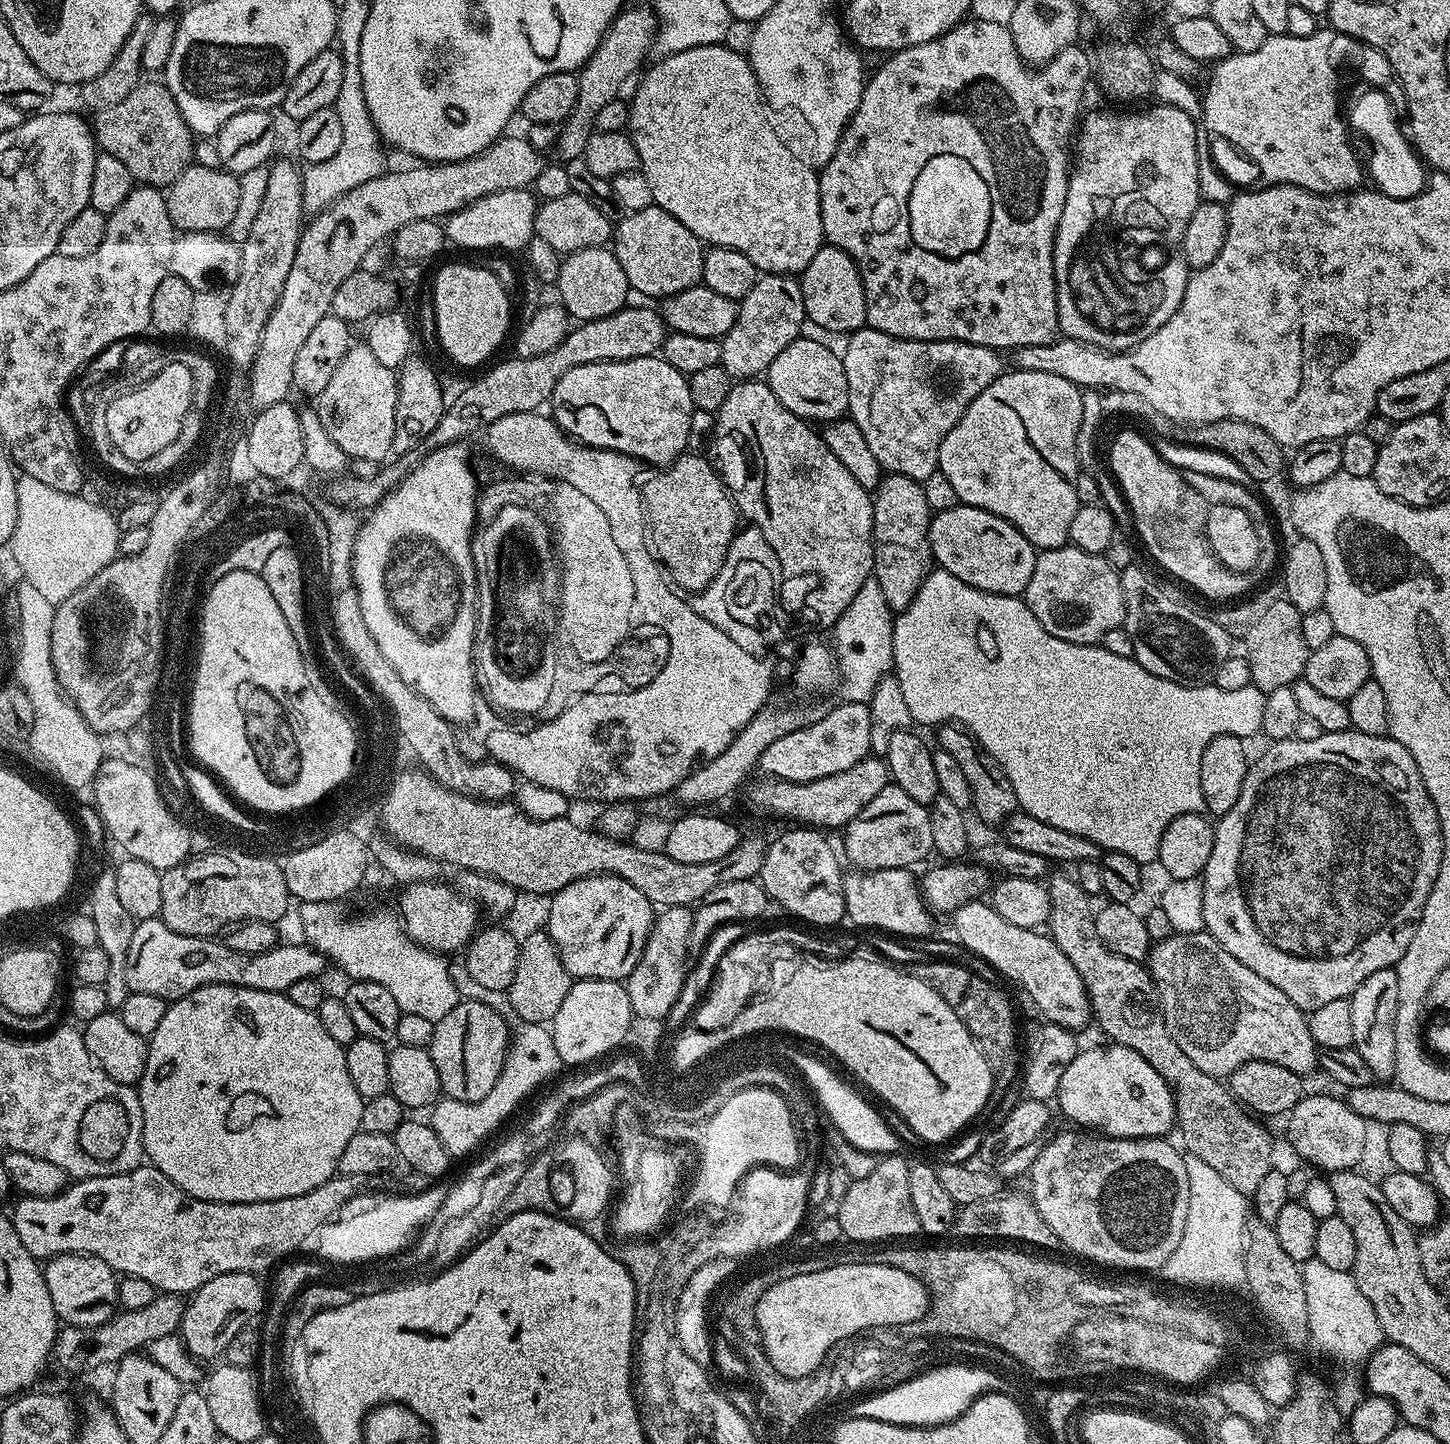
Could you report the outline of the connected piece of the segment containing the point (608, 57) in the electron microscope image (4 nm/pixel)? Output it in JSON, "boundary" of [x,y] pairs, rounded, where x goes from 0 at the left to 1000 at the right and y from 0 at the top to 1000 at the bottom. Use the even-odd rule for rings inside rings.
{"boundary":[[[431,5],[428,10],[423,14],[419,23],[412,29],[410,37],[402,47],[399,48],[400,67],[397,75],[392,80],[386,89],[383,105],[389,107],[390,111],[399,111],[404,104],[404,98],[407,98],[408,92],[411,91],[412,76],[418,73],[418,71],[426,69],[428,66],[428,60],[439,52],[439,48],[441,44],[449,37],[454,21],[454,11],[449,5],[435,6]]]}

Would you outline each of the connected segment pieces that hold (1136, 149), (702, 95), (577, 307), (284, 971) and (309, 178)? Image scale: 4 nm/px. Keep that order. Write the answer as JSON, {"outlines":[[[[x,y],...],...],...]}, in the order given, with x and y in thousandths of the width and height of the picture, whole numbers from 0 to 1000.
{"outlines":[[[[795,71],[795,75],[790,78],[750,78],[746,80],[746,85],[743,89],[743,96],[741,100],[741,113],[738,116],[737,123],[737,132],[735,133],[735,143],[732,144],[732,151],[728,160],[728,168],[727,169],[727,190],[728,190],[728,206],[730,206],[730,223],[731,230],[737,235],[746,235],[750,238],[754,238],[755,241],[761,241],[763,244],[776,244],[777,241],[785,240],[796,229],[801,226],[812,215],[815,209],[815,204],[819,197],[821,186],[816,179],[806,180],[801,186],[788,186],[783,177],[788,172],[794,169],[803,169],[805,166],[813,168],[817,163],[818,154],[821,154],[821,148],[829,141],[828,134],[828,113],[826,107],[828,105],[828,100],[825,100],[825,86],[823,78],[816,78],[806,72]]],[[[490,30],[490,32],[479,32],[476,35],[470,35],[468,37],[459,39],[453,42],[453,44],[444,53],[443,52],[441,53],[441,59],[439,60],[436,69],[434,69],[432,87],[432,91],[440,104],[441,118],[444,119],[447,133],[450,135],[449,141],[453,144],[465,148],[465,151],[468,151],[468,154],[470,154],[470,157],[473,157],[473,159],[478,161],[486,170],[503,172],[509,173],[509,176],[514,176],[514,179],[517,179],[517,181],[520,181],[520,184],[525,189],[534,191],[553,190],[556,184],[559,184],[561,176],[564,176],[564,173],[570,168],[566,145],[566,123],[559,115],[550,112],[550,109],[545,107],[543,100],[538,96],[537,91],[531,82],[527,64],[523,60],[523,54],[517,46],[515,38],[500,33],[499,30]]],[[[421,171],[405,172],[391,175],[386,181],[386,189],[382,197],[386,202],[386,210],[395,222],[402,223],[410,220],[418,220],[434,210],[433,193]]],[[[110,636],[97,637],[92,644],[92,650],[90,650],[90,659],[87,661],[88,686],[109,688],[109,691],[117,694],[125,693],[128,688],[143,681],[198,688],[203,680],[223,677],[225,671],[221,659],[211,652],[206,653],[192,652],[181,661],[167,661],[167,658],[161,658],[157,653],[149,650],[123,647]]],[[[243,40],[237,45],[236,51],[237,62],[236,73],[234,75],[236,82],[236,101],[230,109],[225,109],[225,112],[213,114],[209,117],[210,143],[213,148],[217,148],[226,144],[231,139],[236,137],[244,129],[250,129],[250,126],[255,126],[266,118],[263,98],[259,93],[257,83],[254,81],[254,74],[250,65],[250,48],[248,41]]]]}

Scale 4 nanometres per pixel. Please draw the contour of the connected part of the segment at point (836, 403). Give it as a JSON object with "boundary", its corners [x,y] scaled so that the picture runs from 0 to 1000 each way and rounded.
{"boundary":[[[552,234],[545,237],[534,251],[531,251],[528,265],[534,270],[534,276],[548,288],[558,292],[581,291],[585,288],[586,270],[583,256],[579,243],[573,244],[566,235]]]}

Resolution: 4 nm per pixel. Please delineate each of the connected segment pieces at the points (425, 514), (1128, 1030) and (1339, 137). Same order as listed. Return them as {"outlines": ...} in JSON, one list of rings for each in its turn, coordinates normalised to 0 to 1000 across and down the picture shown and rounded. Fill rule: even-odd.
{"outlines":[[[[314,306],[306,310],[297,311],[292,316],[290,322],[271,341],[266,342],[259,352],[250,358],[252,359],[251,364],[246,367],[246,372],[243,374],[243,402],[246,404],[244,409],[248,418],[250,428],[252,429],[252,436],[255,436],[255,439],[258,442],[258,445],[261,446],[261,450],[263,450],[266,458],[269,458],[269,461],[272,461],[272,464],[274,464],[277,472],[280,472],[280,475],[283,475],[291,483],[294,483],[294,486],[297,486],[297,489],[299,489],[299,492],[302,492],[302,494],[305,494],[306,499],[314,503],[328,494],[328,474],[330,476],[330,465],[327,462],[327,455],[323,452],[323,445],[327,443],[326,417],[328,406],[328,392],[326,382],[326,370],[330,363],[330,337],[328,338],[328,328],[323,325],[323,313],[319,310],[320,309],[319,307]]],[[[723,606],[721,614],[724,619],[722,648],[726,649],[730,658],[738,663],[741,672],[746,675],[755,708],[759,708],[759,713],[764,717],[766,722],[773,723],[788,730],[788,733],[790,733],[790,735],[793,735],[793,738],[801,744],[811,764],[811,778],[812,784],[817,786],[816,794],[821,800],[829,802],[829,805],[837,807],[837,810],[840,810],[840,813],[843,813],[843,816],[846,816],[851,824],[863,829],[863,825],[868,824],[870,816],[873,816],[873,813],[879,809],[877,785],[850,758],[846,750],[832,744],[832,741],[826,741],[826,738],[818,733],[812,722],[810,722],[804,713],[794,673],[787,666],[777,665],[768,661],[760,652],[760,650],[757,650],[754,621],[749,620],[745,611],[739,606]]],[[[908,21],[906,24],[903,24],[903,26],[895,26],[894,25],[875,24],[873,29],[870,29],[870,32],[868,32],[868,35],[864,36],[852,36],[846,39],[844,42],[838,42],[835,45],[836,51],[833,53],[833,59],[829,61],[829,81],[830,80],[830,86],[839,94],[842,94],[847,100],[850,100],[852,102],[856,102],[862,110],[866,113],[866,116],[872,122],[875,128],[878,127],[892,127],[896,130],[899,130],[902,133],[906,133],[909,136],[920,136],[928,133],[934,133],[939,130],[938,127],[942,125],[942,119],[939,116],[939,111],[935,109],[935,105],[932,103],[932,100],[930,98],[930,89],[928,88],[928,81],[924,81],[924,47],[933,47],[939,55],[941,55],[944,62],[953,63],[957,66],[958,70],[963,76],[968,75],[970,73],[971,69],[968,64],[968,60],[966,59],[965,55],[960,50],[960,46],[957,41],[953,37],[953,35],[950,35],[948,32],[941,30],[939,28],[935,28],[933,25],[929,25],[925,22],[918,21]]]]}

